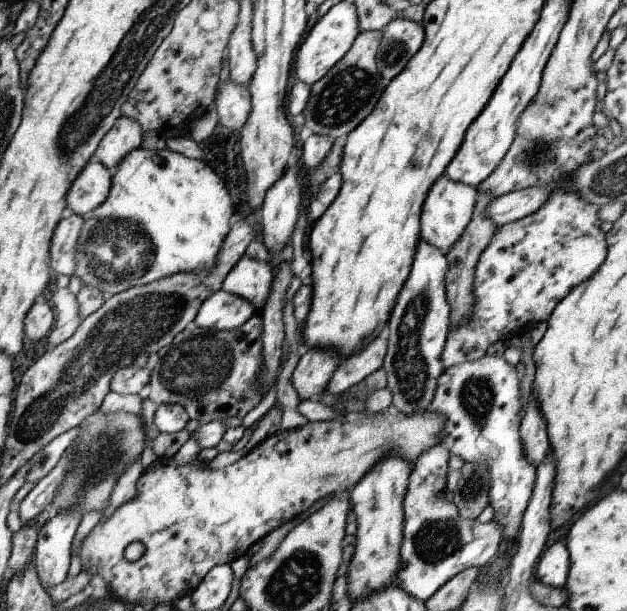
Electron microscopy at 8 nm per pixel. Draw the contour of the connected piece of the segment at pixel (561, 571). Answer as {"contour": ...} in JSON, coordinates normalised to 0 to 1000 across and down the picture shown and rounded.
{"contour":[[[890,885],[880,890],[860,913],[852,933],[852,949],[879,961],[900,962],[907,930],[909,908],[904,892]]]}

